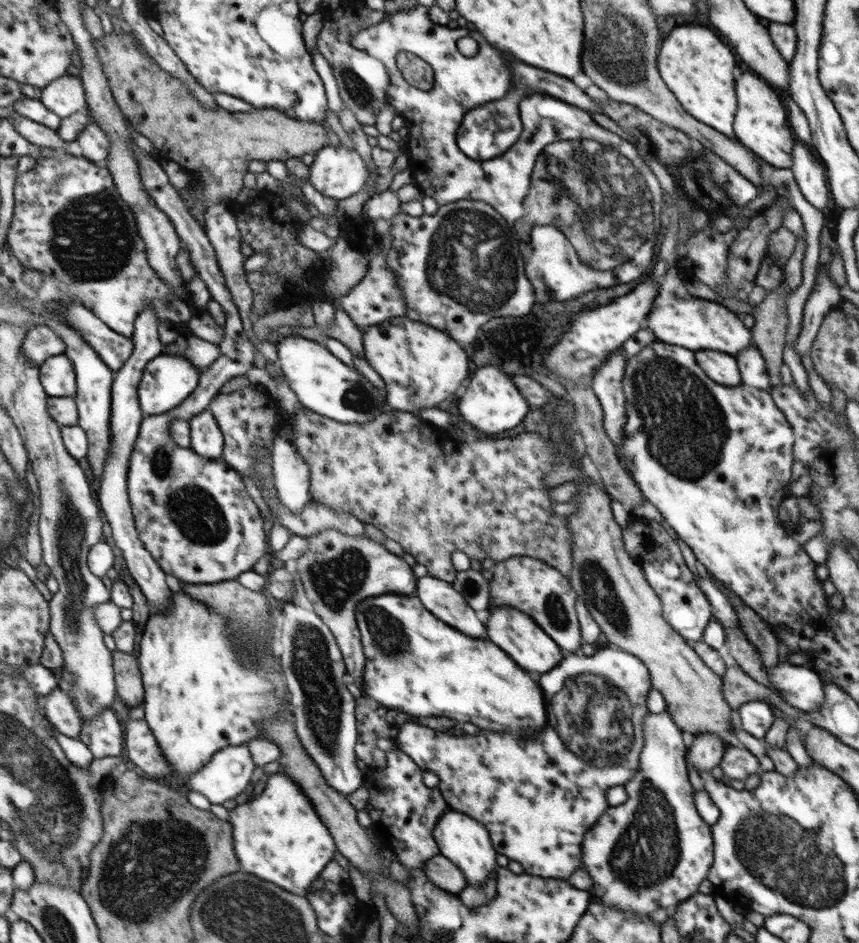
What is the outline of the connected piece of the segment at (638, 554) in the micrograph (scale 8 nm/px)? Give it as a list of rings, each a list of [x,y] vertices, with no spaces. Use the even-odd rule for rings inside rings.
[[[632,515],[628,527],[622,530],[628,554],[642,567],[647,581],[662,602],[666,622],[685,639],[700,641],[704,629],[714,616],[713,610],[701,586],[698,586],[694,575],[688,569],[680,547],[671,537],[668,528],[657,521]]]

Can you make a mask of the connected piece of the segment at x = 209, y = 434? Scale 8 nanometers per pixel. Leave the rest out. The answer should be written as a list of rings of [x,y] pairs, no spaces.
[[[206,410],[191,418],[192,451],[208,460],[223,458],[223,434],[214,415]]]

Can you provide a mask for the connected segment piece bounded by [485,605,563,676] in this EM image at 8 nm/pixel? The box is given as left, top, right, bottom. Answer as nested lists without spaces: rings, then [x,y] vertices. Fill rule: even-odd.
[[[496,606],[488,608],[489,617],[485,622],[487,638],[500,647],[516,664],[531,675],[543,675],[560,664],[563,658],[561,648],[532,620],[518,608]]]

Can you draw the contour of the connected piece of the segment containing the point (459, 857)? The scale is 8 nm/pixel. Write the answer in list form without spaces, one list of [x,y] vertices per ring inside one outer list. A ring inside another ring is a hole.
[[[452,809],[444,812],[440,816],[432,835],[439,846],[440,855],[448,858],[464,874],[467,878],[467,886],[484,884],[490,874],[497,872],[499,866],[496,856],[498,854],[493,847],[488,830],[480,822],[470,818],[470,816],[466,816],[459,811],[454,812]]]

